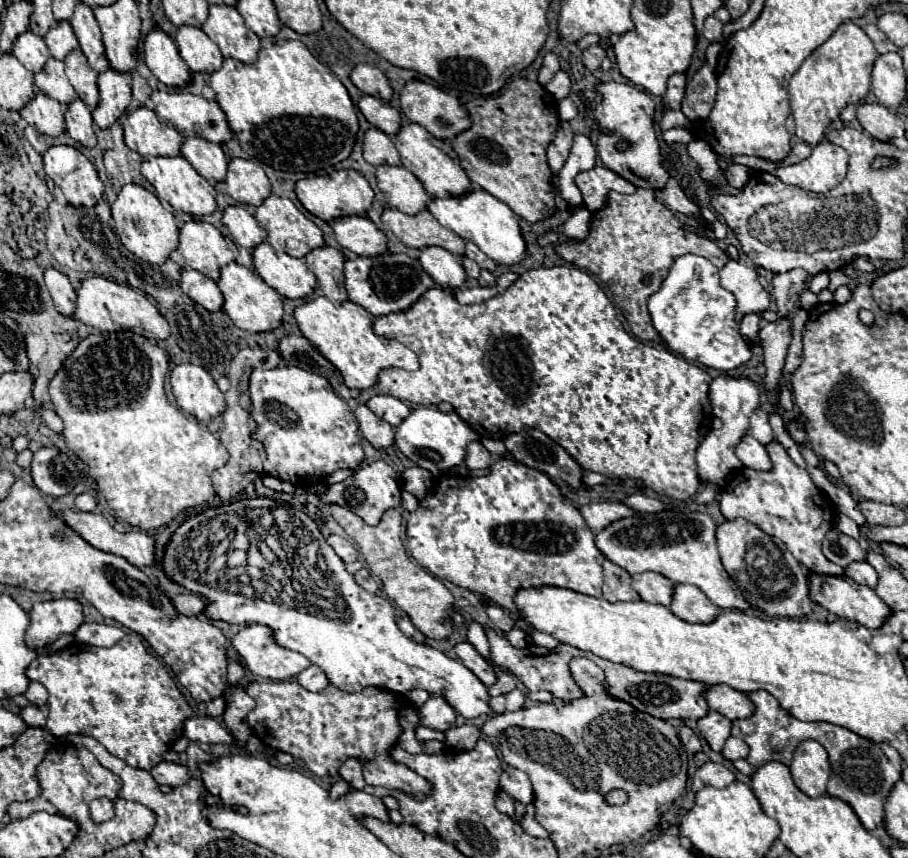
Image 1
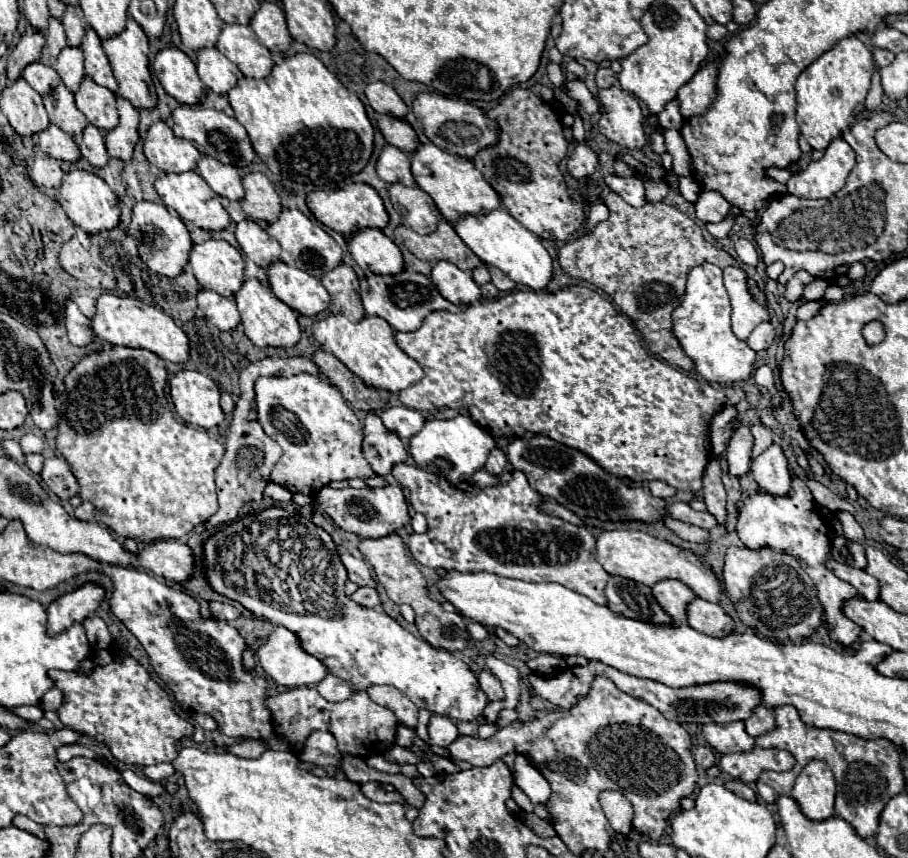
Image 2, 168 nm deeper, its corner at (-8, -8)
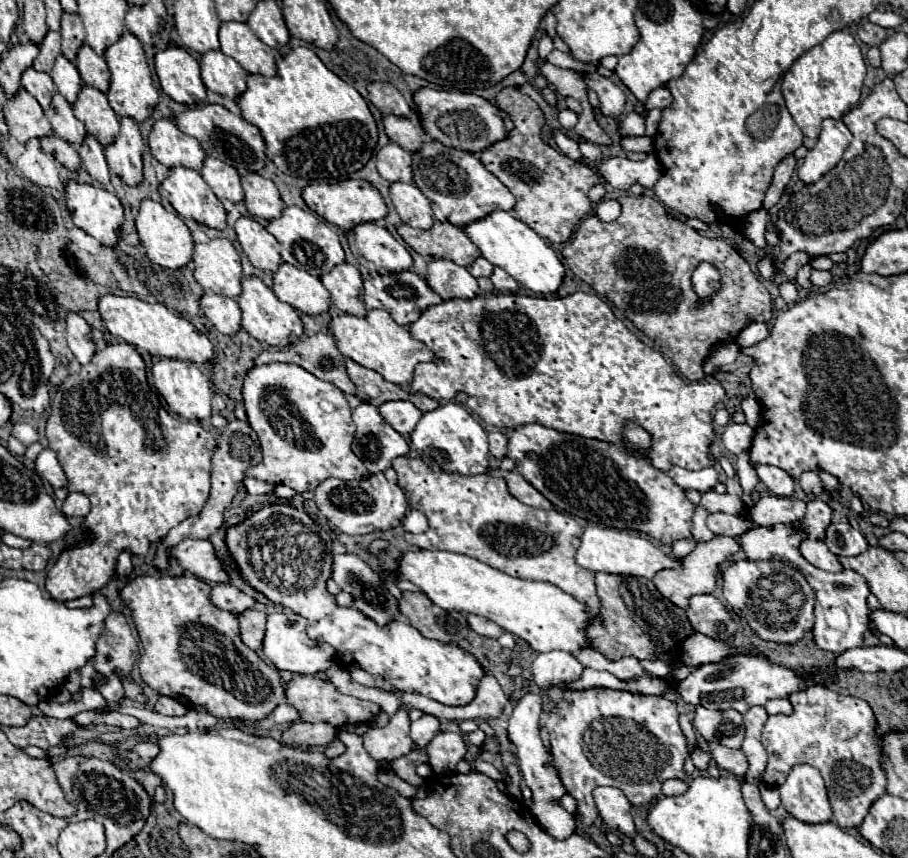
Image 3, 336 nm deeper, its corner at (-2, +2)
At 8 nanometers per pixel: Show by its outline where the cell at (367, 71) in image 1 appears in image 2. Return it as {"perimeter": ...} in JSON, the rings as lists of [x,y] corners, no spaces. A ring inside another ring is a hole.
{"perimeter":[[[376,81],[376,83],[370,83],[366,85],[364,89],[366,97],[368,97],[368,103],[370,107],[376,111],[376,113],[388,113],[392,117],[400,117],[404,119],[406,115],[406,105],[404,101],[400,99],[400,95],[386,83],[382,81]]]}

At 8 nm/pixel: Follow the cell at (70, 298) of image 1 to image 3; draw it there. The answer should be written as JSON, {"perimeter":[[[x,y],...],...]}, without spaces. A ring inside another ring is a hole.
{"perimeter":[[[68,313],[66,325],[68,325],[66,327],[68,347],[74,353],[74,357],[78,359],[78,363],[86,365],[92,359],[92,355],[96,353],[96,345],[92,341],[90,325],[78,313]]]}

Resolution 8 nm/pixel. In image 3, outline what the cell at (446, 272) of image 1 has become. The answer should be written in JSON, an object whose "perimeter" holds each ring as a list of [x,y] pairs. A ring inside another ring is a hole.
{"perimeter":[[[434,259],[428,265],[428,285],[444,299],[472,299],[478,295],[478,283],[466,267],[448,259]]]}

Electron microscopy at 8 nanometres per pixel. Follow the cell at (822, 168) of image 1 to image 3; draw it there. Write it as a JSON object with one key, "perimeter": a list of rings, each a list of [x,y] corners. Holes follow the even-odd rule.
{"perimeter":[[[826,119],[822,123],[822,133],[816,147],[806,153],[804,161],[798,167],[798,177],[804,183],[818,181],[822,175],[836,167],[850,141],[852,133],[840,119]]]}

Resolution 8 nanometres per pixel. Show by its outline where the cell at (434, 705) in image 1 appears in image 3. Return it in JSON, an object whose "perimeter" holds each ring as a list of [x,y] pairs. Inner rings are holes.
{"perimeter":[[[422,715],[418,721],[412,723],[410,727],[410,739],[414,741],[416,747],[424,747],[432,741],[432,737],[440,731],[440,721],[432,715]]]}

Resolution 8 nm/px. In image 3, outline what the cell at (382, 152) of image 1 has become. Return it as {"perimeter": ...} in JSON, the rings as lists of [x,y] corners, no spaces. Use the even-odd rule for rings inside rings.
{"perimeter":[[[388,143],[378,151],[378,173],[390,181],[402,181],[402,183],[414,183],[412,181],[412,153],[402,149],[396,143]]]}

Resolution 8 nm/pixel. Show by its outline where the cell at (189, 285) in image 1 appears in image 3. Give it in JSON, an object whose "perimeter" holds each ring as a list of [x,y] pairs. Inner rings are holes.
{"perimeter":[[[206,293],[200,299],[200,311],[222,335],[234,335],[240,331],[240,307],[236,299]]]}

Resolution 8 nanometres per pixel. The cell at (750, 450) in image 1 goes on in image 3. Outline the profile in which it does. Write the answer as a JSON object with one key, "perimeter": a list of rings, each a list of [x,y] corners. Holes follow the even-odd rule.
{"perimeter":[[[758,465],[756,473],[758,473],[760,481],[764,481],[766,487],[774,495],[778,495],[778,497],[792,497],[792,493],[794,493],[794,479],[786,471],[782,471],[778,467],[770,467],[770,465]]]}

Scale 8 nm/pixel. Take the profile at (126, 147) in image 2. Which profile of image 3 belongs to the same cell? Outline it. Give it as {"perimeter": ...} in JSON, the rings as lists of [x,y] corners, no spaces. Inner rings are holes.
{"perimeter":[[[130,117],[120,119],[118,139],[104,149],[110,171],[114,171],[130,187],[140,185],[144,181],[142,153],[144,153],[144,141],[140,137],[136,121]]]}

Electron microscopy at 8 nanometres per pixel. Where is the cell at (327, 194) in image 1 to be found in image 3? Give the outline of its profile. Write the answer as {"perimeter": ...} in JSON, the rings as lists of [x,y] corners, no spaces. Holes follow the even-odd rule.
{"perimeter":[[[346,179],[346,181],[334,183],[334,185],[308,185],[302,191],[302,199],[314,213],[324,217],[328,223],[338,225],[344,231],[352,229],[360,223],[382,221],[388,213],[388,207],[386,207],[382,195],[378,193],[378,189],[374,185],[370,185],[368,181],[356,181],[356,179]]]}

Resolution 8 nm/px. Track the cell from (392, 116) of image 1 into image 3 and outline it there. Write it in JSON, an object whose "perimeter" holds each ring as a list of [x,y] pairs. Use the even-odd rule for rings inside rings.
{"perimeter":[[[386,115],[384,117],[384,127],[386,127],[386,135],[390,137],[390,141],[398,143],[402,149],[406,149],[410,153],[416,153],[422,147],[422,135],[410,123],[410,119],[396,117],[396,115]]]}

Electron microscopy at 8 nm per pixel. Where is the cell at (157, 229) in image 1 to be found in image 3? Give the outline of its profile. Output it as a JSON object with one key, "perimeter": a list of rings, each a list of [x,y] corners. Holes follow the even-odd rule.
{"perimeter":[[[152,199],[142,201],[140,213],[136,217],[136,229],[138,229],[138,235],[140,235],[142,245],[146,249],[146,255],[150,257],[152,263],[162,265],[166,269],[180,269],[192,261],[194,241],[192,241],[190,229],[176,213],[166,211],[160,203],[156,203]]]}

